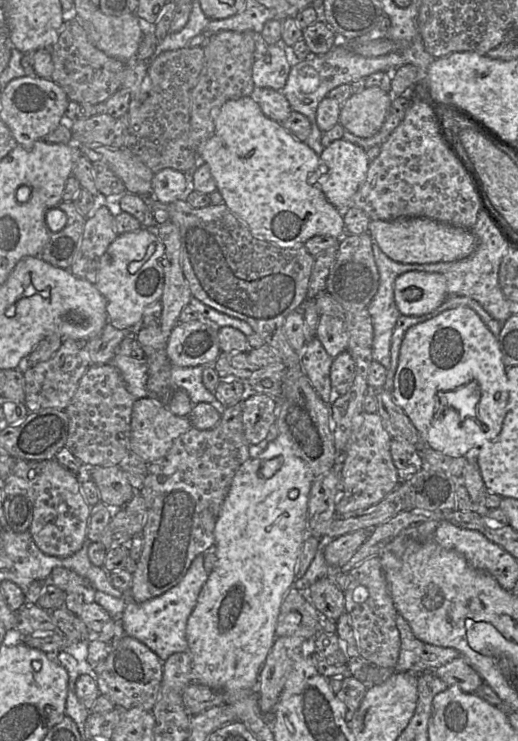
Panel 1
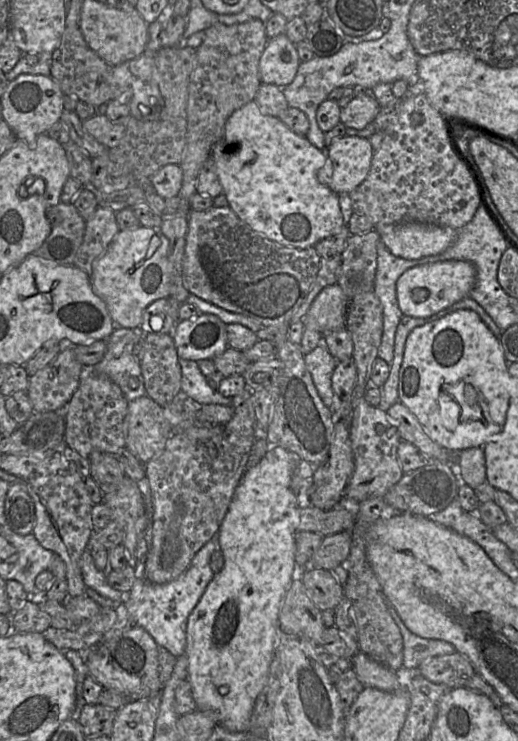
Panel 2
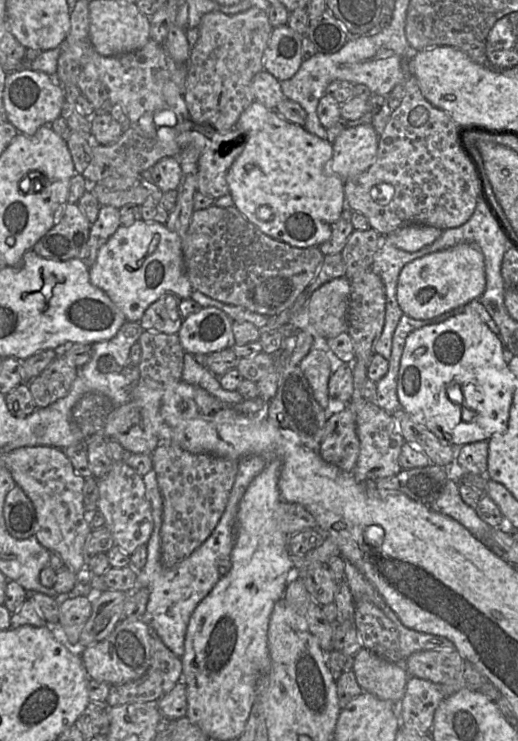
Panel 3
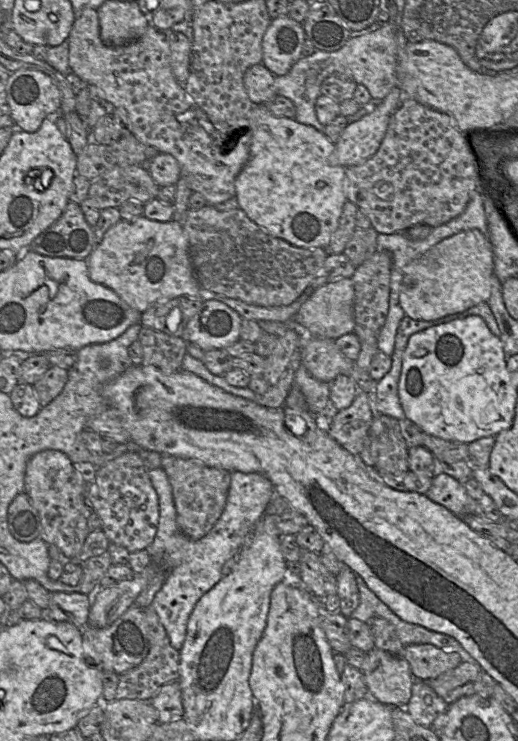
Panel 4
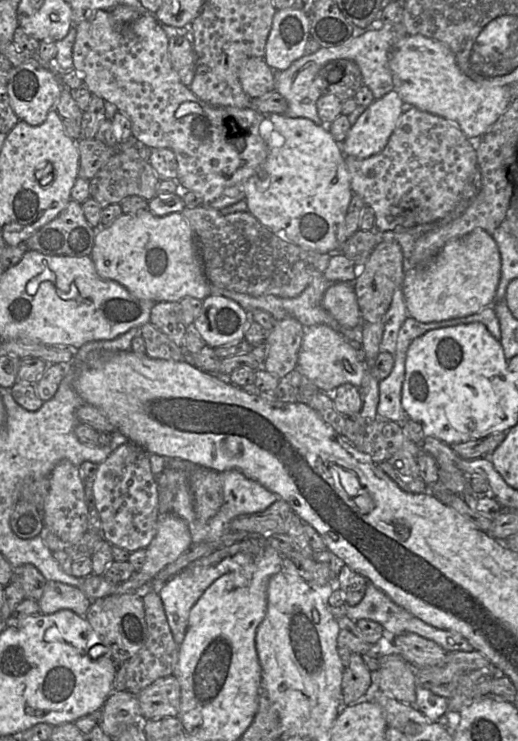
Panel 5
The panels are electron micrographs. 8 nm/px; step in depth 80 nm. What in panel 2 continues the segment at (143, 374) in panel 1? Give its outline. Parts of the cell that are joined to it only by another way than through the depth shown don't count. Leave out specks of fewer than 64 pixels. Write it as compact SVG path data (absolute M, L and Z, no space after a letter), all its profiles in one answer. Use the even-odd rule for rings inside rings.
M116 327L106 339L107 349L104 358L101 362L93 366L95 372L104 373L120 387L128 402L146 395L140 362L136 361L132 354L134 345L140 342L143 334L144 332L140 327Z

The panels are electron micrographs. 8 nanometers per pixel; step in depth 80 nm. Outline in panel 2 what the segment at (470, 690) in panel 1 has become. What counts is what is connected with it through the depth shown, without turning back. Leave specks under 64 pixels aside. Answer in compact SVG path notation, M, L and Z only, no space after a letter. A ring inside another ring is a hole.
M459 652L427 659L419 666L417 673L432 683L451 689L464 688L476 674L470 661Z

